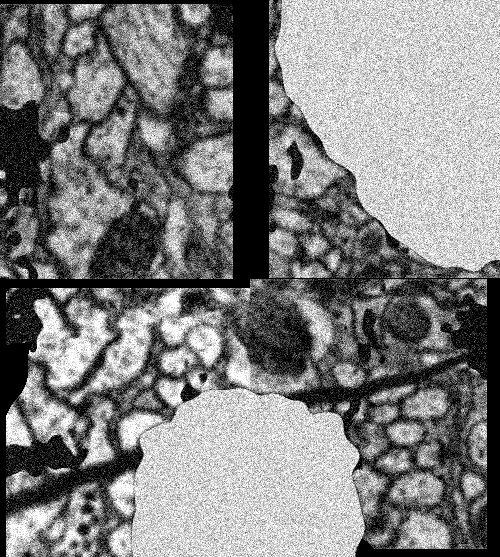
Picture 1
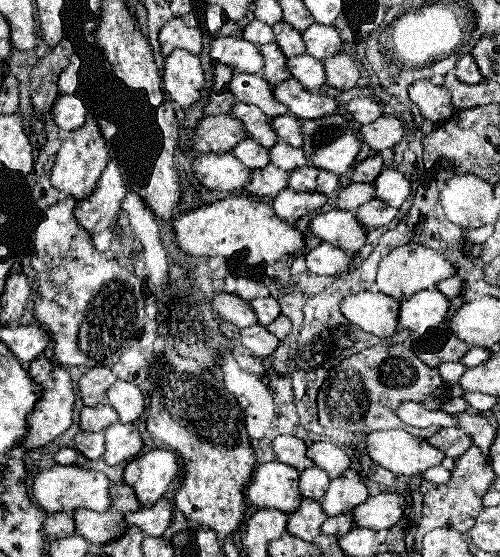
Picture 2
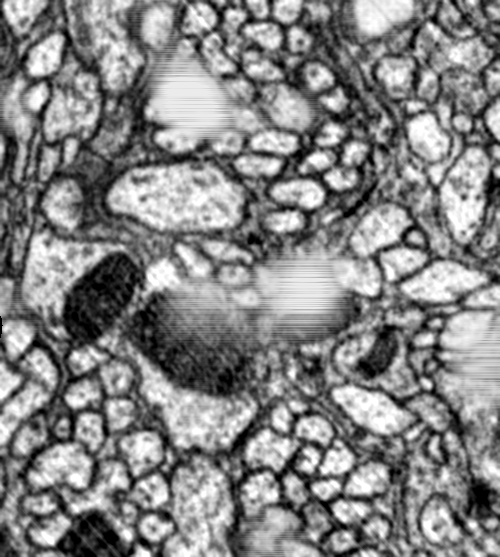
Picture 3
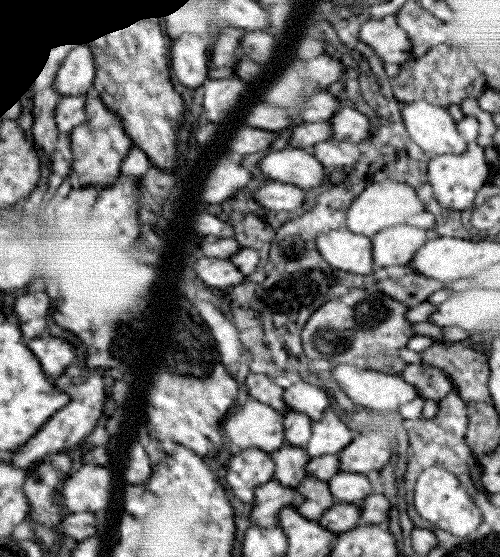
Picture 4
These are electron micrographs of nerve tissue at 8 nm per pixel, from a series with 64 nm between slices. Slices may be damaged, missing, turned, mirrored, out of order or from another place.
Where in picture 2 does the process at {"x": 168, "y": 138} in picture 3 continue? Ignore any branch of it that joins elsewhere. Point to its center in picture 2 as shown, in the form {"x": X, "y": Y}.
{"x": 219, "y": 173}

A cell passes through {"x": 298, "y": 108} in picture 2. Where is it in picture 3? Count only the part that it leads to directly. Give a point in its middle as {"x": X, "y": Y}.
{"x": 260, "y": 70}

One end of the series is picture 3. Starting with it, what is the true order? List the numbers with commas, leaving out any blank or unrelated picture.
3, 4, 1, 2

